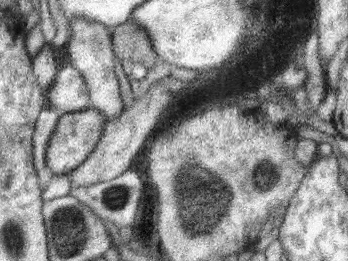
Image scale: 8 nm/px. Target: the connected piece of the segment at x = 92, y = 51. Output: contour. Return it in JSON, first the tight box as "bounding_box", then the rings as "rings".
{"bounding_box":[69,18,126,120],"rings":[[[76,18],[71,20],[71,41],[69,55],[72,63],[82,70],[90,85],[94,108],[106,113],[108,120],[120,117],[126,111],[120,79],[116,75],[115,33],[116,27],[96,23],[92,19]]]}

